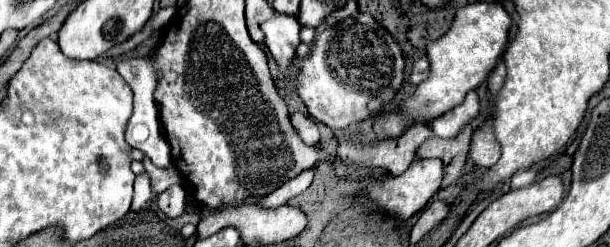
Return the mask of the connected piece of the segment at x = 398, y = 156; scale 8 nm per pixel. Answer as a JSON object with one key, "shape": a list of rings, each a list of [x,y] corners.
{"shape":[[[352,124],[347,129],[333,129],[333,137],[337,141],[337,155],[349,163],[355,165],[357,169],[361,167],[385,167],[389,169],[393,175],[400,175],[405,172],[410,164],[415,160],[416,150],[419,143],[423,143],[425,139],[433,137],[433,131],[429,125],[411,125],[411,129],[407,129],[399,139],[395,141],[383,141],[377,145],[362,145],[353,143],[349,140],[350,135],[355,135],[358,132],[359,124]]]}

